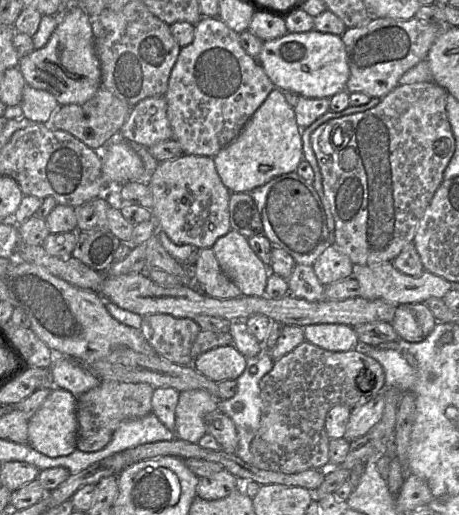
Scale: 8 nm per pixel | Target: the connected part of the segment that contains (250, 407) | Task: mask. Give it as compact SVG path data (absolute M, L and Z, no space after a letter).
M265 347L259 355L247 358L246 367L237 379L237 393L228 400L218 401L217 410L232 419L239 435L239 444L235 455L250 465L252 464L251 443L260 428L262 417L262 399L259 383L263 376L272 370L273 364L274 360L271 357L270 350Z

